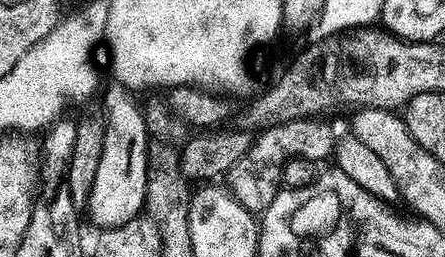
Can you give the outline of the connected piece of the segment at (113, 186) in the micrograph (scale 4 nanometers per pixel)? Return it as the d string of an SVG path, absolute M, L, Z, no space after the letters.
M111 84L103 94L103 147L101 164L97 164L97 180L87 201L86 211L99 228L120 226L140 217L145 206L145 180L147 179L147 119L145 110L135 103L136 95L127 87Z

